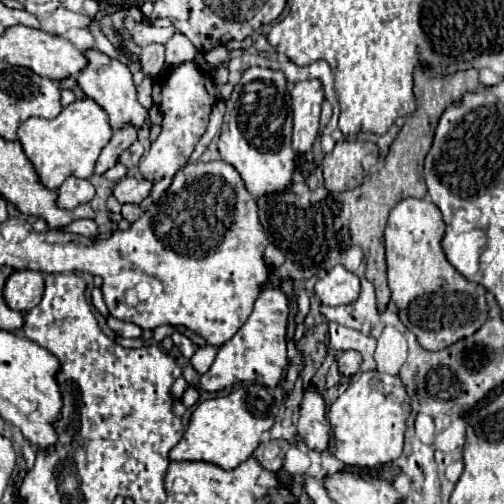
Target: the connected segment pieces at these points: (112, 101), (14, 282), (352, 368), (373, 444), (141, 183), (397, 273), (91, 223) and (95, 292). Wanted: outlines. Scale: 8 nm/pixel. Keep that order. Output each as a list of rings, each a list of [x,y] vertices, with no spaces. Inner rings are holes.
[[[87,51],[85,55],[89,59],[89,65],[77,77],[77,83],[83,89],[83,93],[87,97],[91,97],[109,115],[111,127],[115,131],[119,127],[127,127],[127,123],[131,123],[131,127],[141,129],[143,123],[149,121],[149,109],[145,109],[137,101],[137,91],[135,91],[135,85],[133,85],[133,79],[131,79],[131,71],[127,69],[127,65],[123,65],[117,59],[109,59],[101,51]]]
[[[13,271],[5,285],[5,301],[11,309],[31,311],[43,297],[43,273],[41,271]]]
[[[343,351],[341,357],[337,359],[339,363],[339,371],[345,375],[345,377],[351,377],[359,371],[361,367],[361,355],[357,351]]]
[[[379,371],[361,373],[347,391],[331,405],[327,419],[333,433],[333,455],[345,465],[377,467],[395,461],[403,453],[405,423],[411,415],[411,401],[399,377]]]
[[[123,177],[115,189],[113,197],[125,205],[125,203],[141,203],[151,191],[151,181],[147,179],[133,179],[133,177]]]
[[[403,199],[389,215],[385,229],[387,277],[391,299],[397,305],[401,323],[415,333],[427,351],[443,351],[459,339],[471,337],[487,319],[485,287],[469,283],[445,257],[441,237],[445,223],[441,211],[429,199]]]
[[[79,219],[73,221],[73,223],[65,227],[63,231],[83,235],[87,238],[93,238],[99,234],[95,221],[91,219]]]
[[[95,287],[92,290],[91,297],[93,306],[107,318],[110,314],[105,304],[101,288]]]

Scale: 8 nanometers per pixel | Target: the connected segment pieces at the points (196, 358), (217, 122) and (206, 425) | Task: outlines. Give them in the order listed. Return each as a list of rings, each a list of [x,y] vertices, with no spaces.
[[[201,347],[201,349],[197,349],[195,355],[191,357],[193,369],[195,369],[199,375],[207,373],[209,367],[211,367],[211,363],[213,363],[213,359],[215,359],[215,355],[217,355],[217,347]]]
[[[217,101],[217,103],[215,103],[215,107],[213,107],[213,111],[211,111],[209,127],[207,127],[205,135],[201,137],[201,141],[199,141],[199,145],[197,145],[197,149],[193,151],[193,155],[191,155],[191,159],[189,159],[189,161],[197,161],[197,159],[201,157],[201,153],[207,149],[207,145],[211,143],[211,139],[215,137],[215,133],[221,129],[223,115],[225,115],[225,103],[223,103],[223,101]]]
[[[241,385],[229,395],[201,401],[191,415],[191,423],[183,439],[171,449],[169,457],[173,461],[205,461],[219,465],[223,469],[235,469],[239,463],[247,461],[257,445],[261,435],[269,431],[275,423],[275,401],[263,385]]]

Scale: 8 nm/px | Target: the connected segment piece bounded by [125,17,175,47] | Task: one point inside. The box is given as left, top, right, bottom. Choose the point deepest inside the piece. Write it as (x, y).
(143, 34)

